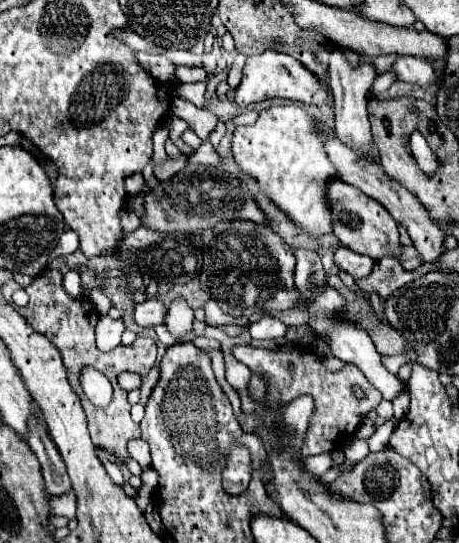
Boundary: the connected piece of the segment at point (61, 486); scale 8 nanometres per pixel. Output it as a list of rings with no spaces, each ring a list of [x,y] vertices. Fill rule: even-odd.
[[[33,427],[33,435],[29,435],[29,445],[41,463],[49,495],[69,493],[71,483],[65,469],[65,461],[61,459],[61,453],[57,451],[57,445],[53,443],[53,439],[45,435],[41,427]]]

